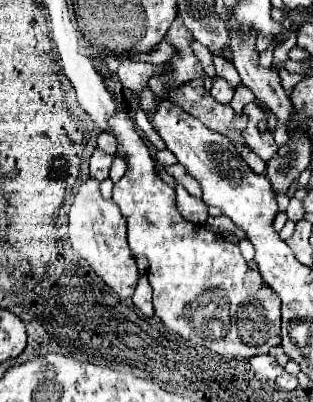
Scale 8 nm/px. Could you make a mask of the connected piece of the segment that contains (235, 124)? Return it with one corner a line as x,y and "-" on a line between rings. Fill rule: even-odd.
203,79
191,81
185,85
185,89
181,89
181,93
177,93
177,97
169,99
175,101
175,105
181,105
189,115
201,119
209,129
215,129
229,137
233,145
243,147
241,129
247,125
247,115
235,115
231,105
221,105
211,95
207,95

